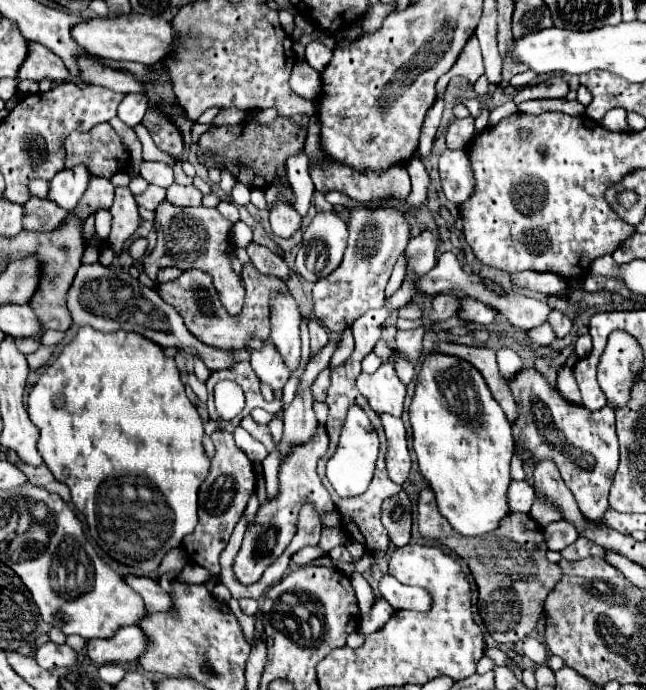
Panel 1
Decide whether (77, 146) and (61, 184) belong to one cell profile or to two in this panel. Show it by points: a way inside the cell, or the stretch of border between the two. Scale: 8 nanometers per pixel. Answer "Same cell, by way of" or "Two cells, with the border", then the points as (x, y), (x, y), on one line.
Two cells, with the border (65, 168), (72, 168), (76, 165), (84, 164), (86, 165), (86, 167), (88, 167), (89, 172), (92, 173), (93, 176)

